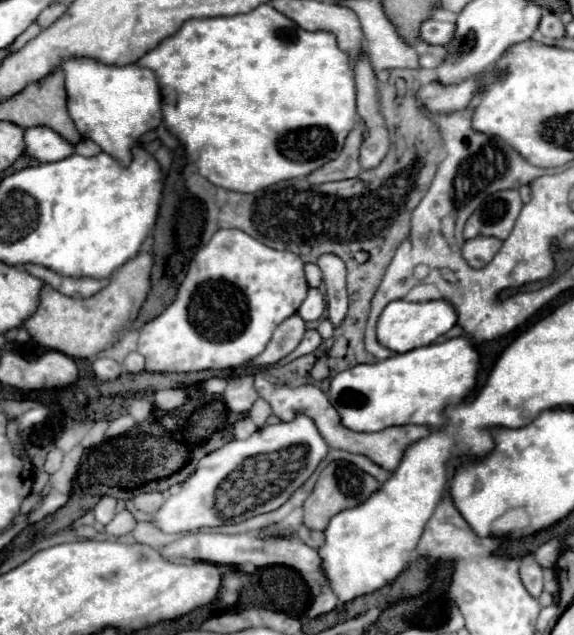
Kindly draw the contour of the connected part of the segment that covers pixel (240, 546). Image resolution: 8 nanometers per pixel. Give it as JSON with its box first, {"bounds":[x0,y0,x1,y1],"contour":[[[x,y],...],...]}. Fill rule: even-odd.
{"bounds":[159,532,337,616],"contour":[[[197,532],[197,534],[187,534],[179,540],[175,540],[173,544],[167,544],[163,548],[159,548],[159,552],[163,554],[163,558],[173,560],[173,558],[189,558],[189,560],[201,560],[201,562],[213,562],[213,564],[231,564],[231,566],[239,566],[239,564],[253,564],[253,566],[271,566],[271,564],[285,564],[291,566],[295,570],[299,570],[307,582],[319,584],[321,592],[313,602],[313,608],[309,610],[309,616],[317,616],[317,614],[325,614],[329,610],[333,610],[337,606],[337,596],[333,594],[333,590],[329,588],[325,570],[321,566],[321,558],[317,554],[317,550],[309,548],[307,544],[299,542],[299,538],[279,538],[279,542],[263,542],[263,538],[255,538],[253,532],[245,532],[245,534],[221,534],[221,532]]]}

